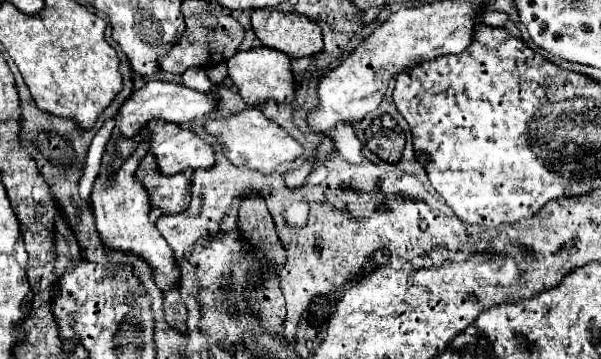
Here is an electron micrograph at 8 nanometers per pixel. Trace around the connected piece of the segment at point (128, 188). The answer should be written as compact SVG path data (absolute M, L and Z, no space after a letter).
M141 145L139 151L135 151L123 165L119 171L115 171L115 179L109 183L105 169L109 167L101 167L99 177L95 181L93 187L93 195L91 195L91 209L95 215L95 223L97 223L97 231L101 235L103 247L107 249L107 253L111 251L123 251L125 255L135 255L139 259L143 259L151 269L153 269L153 279L157 283L157 287L163 291L163 309L165 309L165 323L179 331L181 335L187 333L187 307L181 301L181 293L177 291L179 285L179 265L177 259L171 251L171 247L167 245L167 241L159 235L155 223L151 223L147 219L151 207L149 207L149 199L147 199L147 191L143 189L143 185L135 179L135 171L141 163L141 159L145 157L145 145Z

